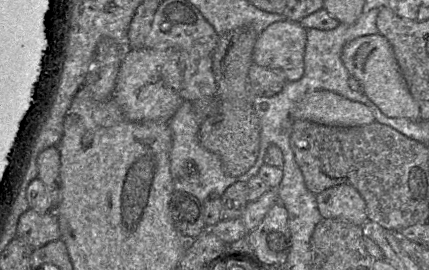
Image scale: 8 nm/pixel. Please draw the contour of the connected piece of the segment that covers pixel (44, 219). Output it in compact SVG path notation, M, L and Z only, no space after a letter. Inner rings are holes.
M29 209L19 219L17 236L33 249L60 238L59 224L54 212L38 213Z

